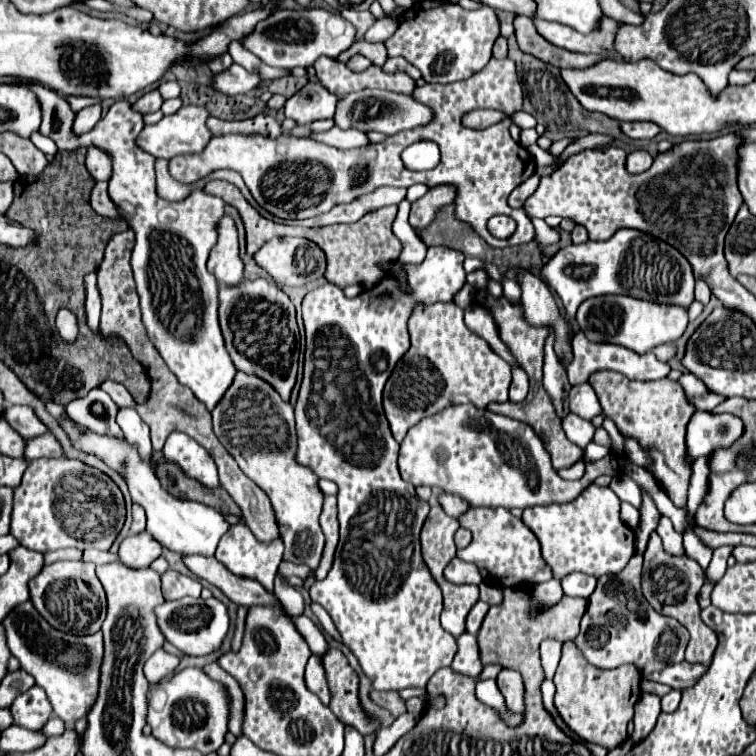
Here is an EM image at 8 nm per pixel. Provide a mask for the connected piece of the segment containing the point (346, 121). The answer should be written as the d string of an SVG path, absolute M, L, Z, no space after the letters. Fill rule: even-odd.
M359 90L359 92L351 92L351 94L343 96L337 102L337 112L335 112L333 120L343 130L345 128L357 128L363 132L375 130L385 136L393 136L401 130L425 126L431 120L431 116L433 116L433 112L427 106L415 102L411 96L385 92L385 90Z

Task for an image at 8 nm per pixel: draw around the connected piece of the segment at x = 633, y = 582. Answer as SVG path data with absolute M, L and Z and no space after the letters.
M633 556L619 574L601 576L597 580L597 588L581 620L581 632L573 642L581 648L585 660L597 668L633 664L645 676L673 662L681 662L689 632L675 618L655 612L645 600L641 594L641 556Z

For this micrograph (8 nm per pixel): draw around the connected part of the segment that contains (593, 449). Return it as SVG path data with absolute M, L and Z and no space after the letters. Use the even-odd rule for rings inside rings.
M591 442L587 448L585 448L585 460L591 462L591 460L599 460L603 456L607 456L609 450L605 446L597 446L595 442Z

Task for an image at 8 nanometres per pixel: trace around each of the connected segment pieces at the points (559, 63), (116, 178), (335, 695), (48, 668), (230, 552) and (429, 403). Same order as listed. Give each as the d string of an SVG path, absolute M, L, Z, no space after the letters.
M525 16L515 18L515 36L517 36L517 44L523 52L533 54L535 58L539 58L547 64L553 64L557 68L575 68L575 70L591 68L593 64L603 60L601 56L585 56L581 52L565 52L563 48L549 44L543 36L537 34L533 20L525 18Z
M15 78L15 84L33 88L37 100L41 100L43 120L39 132L49 136L59 150L95 146L103 152L109 152L113 162L109 196L117 204L119 214L135 230L131 268L137 294L141 298L147 336L177 380L191 388L191 392L207 406L207 410L213 410L237 374L229 352L225 352L217 320L217 280L205 268L209 252L217 242L216 227L224 215L225 203L219 197L205 194L203 190L195 190L181 202L165 202L157 198L153 166L155 156L149 156L149 152L137 146L137 136L145 128L145 122L139 112L131 110L127 100L115 102L91 132L79 136L73 130L75 112L63 96L45 86L31 84L27 80L23 82L21 78Z
M329 648L329 652L323 656L323 666L325 666L329 692L331 692L329 708L333 710L333 714L343 724L355 726L361 734L373 732L377 724L371 722L359 706L359 698L357 698L359 678L355 670L347 664L343 652L337 648Z
M31 602L17 606L5 620L7 646L11 654L21 662L21 668L35 678L35 684L41 686L53 706L53 712L67 724L73 726L77 720L89 714L93 698L97 698L97 684L101 678L101 660L103 660L103 636L95 632L93 636L73 636L61 630L55 630L45 618L33 608Z
M237 524L221 538L215 558L233 574L255 578L269 590L273 588L277 566L283 558L283 542L263 544L245 524Z
M437 302L437 304L417 304L413 308L413 316L409 316L409 336L411 336L411 348L405 352L405 356L397 362L391 378L385 384L383 392L383 408L385 416L389 420L393 438L397 442L403 442L407 430L415 426L421 418L431 416L433 412L441 412L455 400L471 402L477 408L487 408L489 402L507 402L509 396L509 384L511 384L511 366L499 358L491 346L471 332L463 322L463 310L449 302Z

